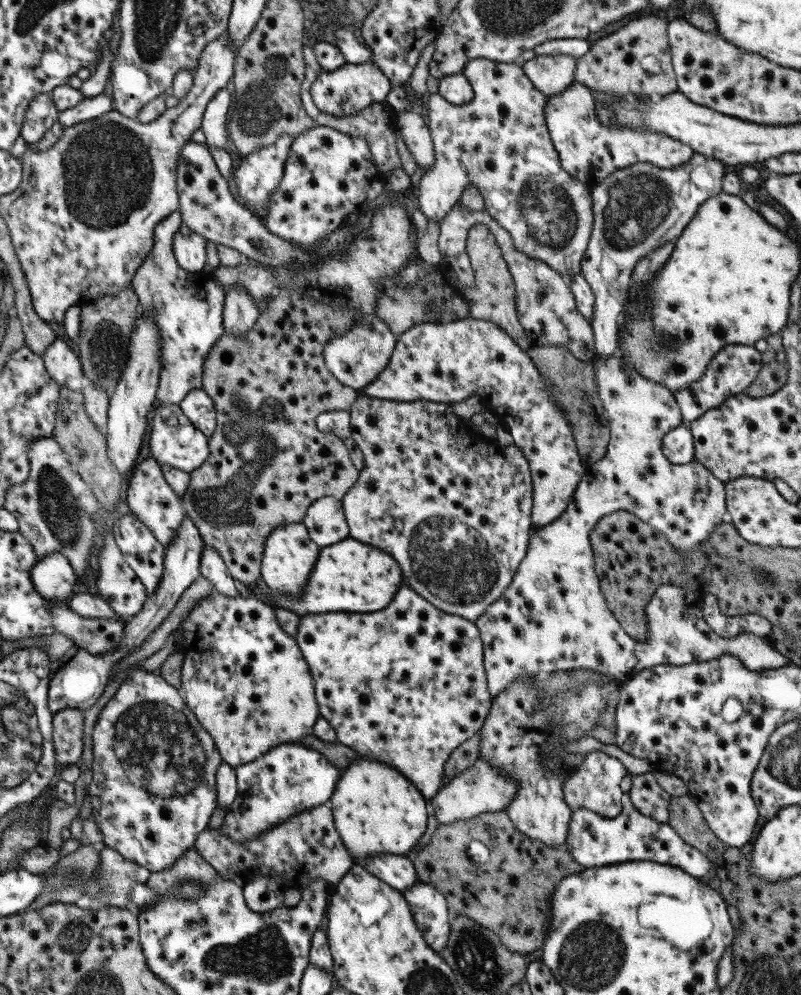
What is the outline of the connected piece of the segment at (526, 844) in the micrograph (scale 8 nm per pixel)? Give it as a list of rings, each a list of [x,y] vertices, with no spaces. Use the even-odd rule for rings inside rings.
[[[503,810],[481,812],[471,818],[455,820],[447,824],[438,824],[424,848],[419,848],[417,854],[411,858],[418,881],[433,886],[445,898],[449,921],[457,916],[465,916],[478,925],[495,933],[501,944],[507,950],[522,953],[529,957],[535,956],[540,950],[550,918],[549,900],[553,896],[553,889],[565,876],[583,870],[569,855],[566,845],[543,845],[539,840],[532,840],[522,832],[518,832],[513,822],[507,818]],[[473,841],[479,842],[483,848],[487,847],[487,862],[479,862],[479,856],[471,858]]]

